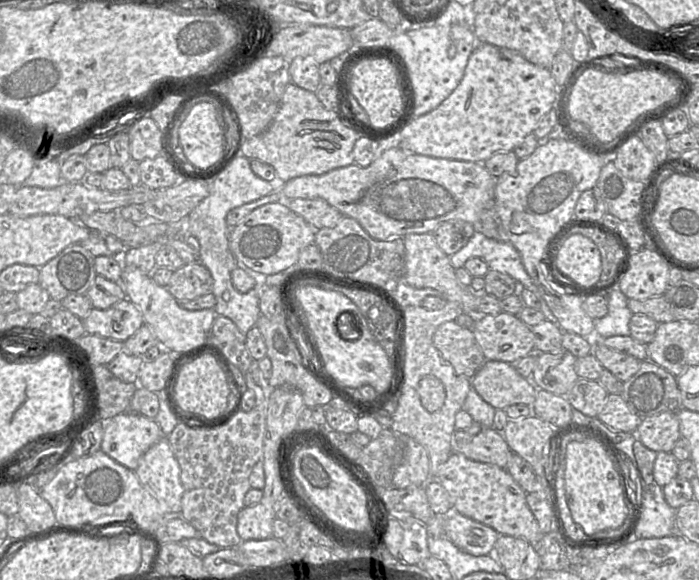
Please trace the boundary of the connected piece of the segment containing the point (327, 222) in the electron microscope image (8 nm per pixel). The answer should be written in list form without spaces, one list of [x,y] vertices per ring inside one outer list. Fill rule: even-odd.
[[[292,199],[289,208],[303,217],[315,230],[334,227],[343,217],[343,214],[323,199]]]

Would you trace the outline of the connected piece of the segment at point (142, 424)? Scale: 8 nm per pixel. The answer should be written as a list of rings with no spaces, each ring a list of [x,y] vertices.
[[[124,412],[105,423],[101,450],[117,463],[135,471],[143,454],[163,436],[155,421],[141,414]]]

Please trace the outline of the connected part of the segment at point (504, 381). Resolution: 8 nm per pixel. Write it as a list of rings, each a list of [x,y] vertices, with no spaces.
[[[486,360],[471,379],[471,386],[495,410],[515,404],[532,406],[537,388],[509,363]]]

